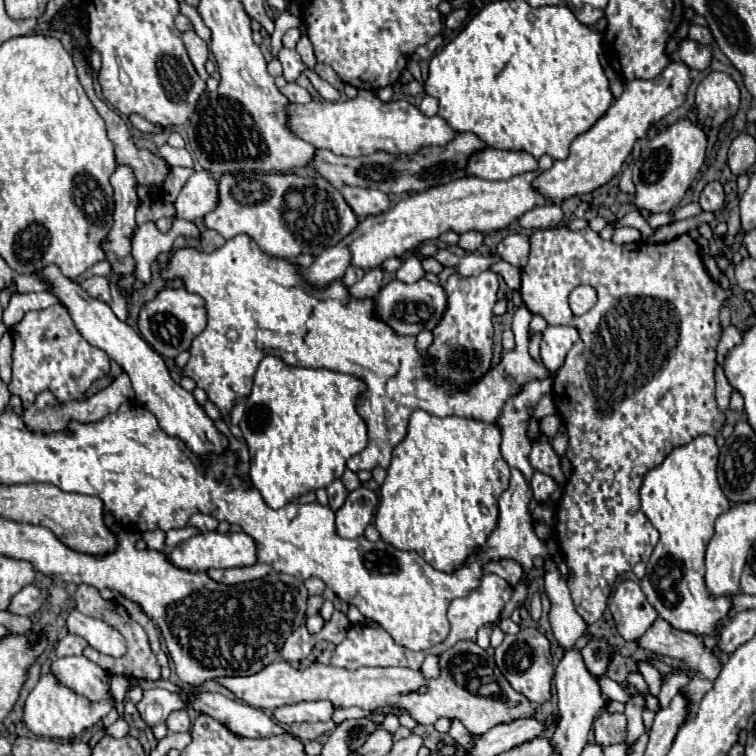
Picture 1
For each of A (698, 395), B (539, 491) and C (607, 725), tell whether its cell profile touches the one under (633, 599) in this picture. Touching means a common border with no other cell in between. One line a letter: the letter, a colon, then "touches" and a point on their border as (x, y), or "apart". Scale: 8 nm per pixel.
A: touches (612, 591)
B: apart
C: apart

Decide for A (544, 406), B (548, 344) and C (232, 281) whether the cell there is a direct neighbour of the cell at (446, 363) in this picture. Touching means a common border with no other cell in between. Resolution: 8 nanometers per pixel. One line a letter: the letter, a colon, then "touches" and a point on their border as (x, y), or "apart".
A: apart
B: apart
C: touches (447, 384)

